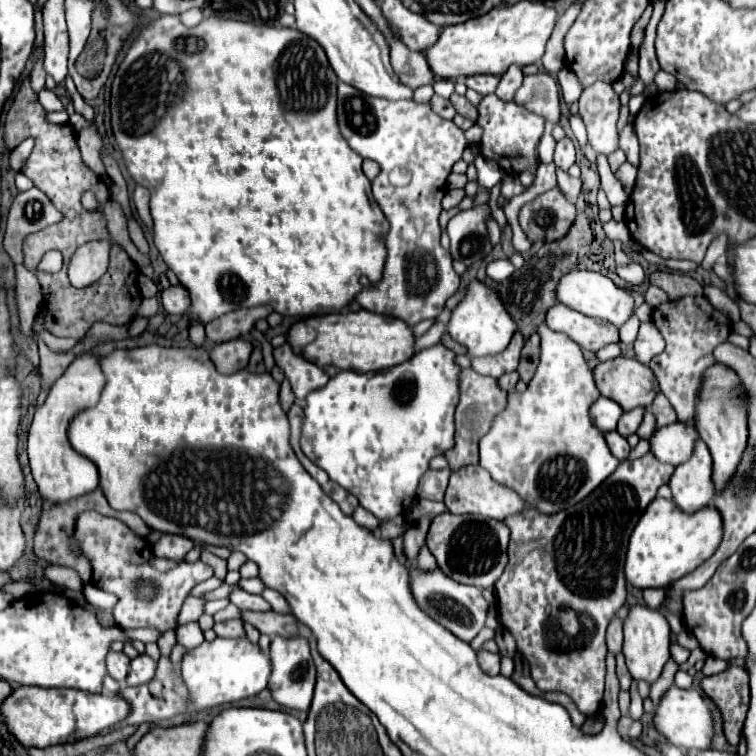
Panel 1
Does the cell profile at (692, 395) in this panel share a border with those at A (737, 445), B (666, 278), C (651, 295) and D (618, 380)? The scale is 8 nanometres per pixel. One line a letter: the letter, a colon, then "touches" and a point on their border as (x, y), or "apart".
A: touches (701, 390)
B: touches (686, 295)
C: touches (660, 302)
D: touches (656, 377)

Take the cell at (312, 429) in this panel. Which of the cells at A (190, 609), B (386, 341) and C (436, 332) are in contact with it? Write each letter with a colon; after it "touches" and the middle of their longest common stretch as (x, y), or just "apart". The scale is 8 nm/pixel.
A: apart
B: touches (402, 363)
C: touches (428, 346)

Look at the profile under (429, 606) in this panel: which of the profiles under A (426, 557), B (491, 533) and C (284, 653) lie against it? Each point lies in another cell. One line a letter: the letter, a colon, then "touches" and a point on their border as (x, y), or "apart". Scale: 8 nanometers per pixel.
A: touches (425, 571)
B: touches (458, 581)
C: apart

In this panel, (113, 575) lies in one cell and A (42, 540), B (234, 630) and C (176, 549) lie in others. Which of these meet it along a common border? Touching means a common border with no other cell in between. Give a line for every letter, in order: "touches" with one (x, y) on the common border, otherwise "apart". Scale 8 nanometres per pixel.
A: touches (102, 515)
B: apart
C: touches (163, 557)

